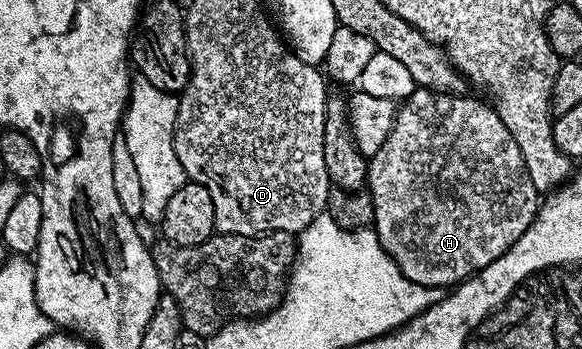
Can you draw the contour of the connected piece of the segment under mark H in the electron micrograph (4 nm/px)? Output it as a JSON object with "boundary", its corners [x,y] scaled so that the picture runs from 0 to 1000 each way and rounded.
{"boundary":[[[716,252],[704,278],[692,284],[691,301],[680,321],[677,367],[670,378],[670,390],[663,390],[663,413],[656,413],[656,424],[649,424],[649,436],[632,467],[629,542],[643,573],[646,673],[660,719],[677,745],[677,756],[684,756],[687,777],[704,802],[711,802],[711,814],[744,825],[782,822],[806,788],[833,774],[844,751],[856,745],[856,734],[869,725],[892,688],[897,665],[904,665],[904,653],[911,653],[911,642],[921,625],[924,547],[918,539],[918,516],[911,516],[911,504],[904,493],[904,470],[897,458],[897,436],[890,424],[890,413],[883,413],[883,390],[876,390],[869,355],[863,355],[856,321],[837,289],[821,292],[818,284],[804,278],[773,266],[753,269],[747,258]]]}

